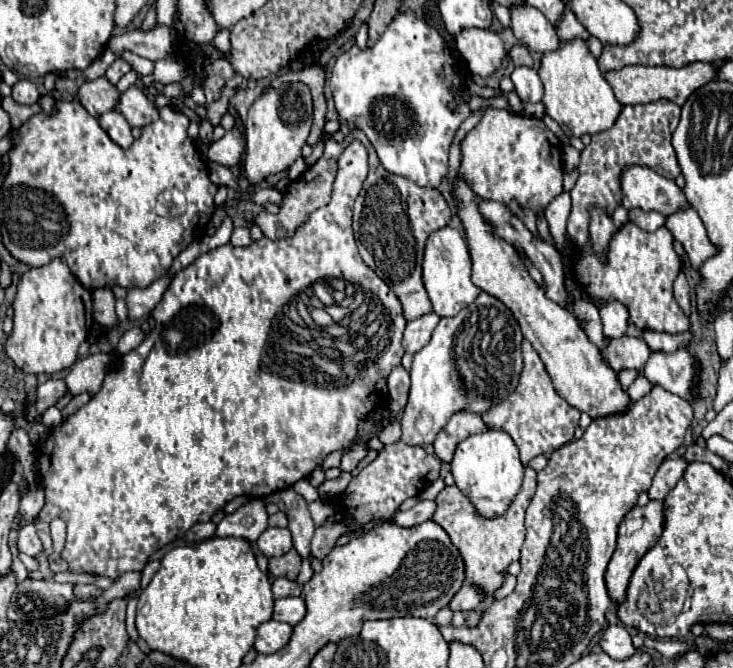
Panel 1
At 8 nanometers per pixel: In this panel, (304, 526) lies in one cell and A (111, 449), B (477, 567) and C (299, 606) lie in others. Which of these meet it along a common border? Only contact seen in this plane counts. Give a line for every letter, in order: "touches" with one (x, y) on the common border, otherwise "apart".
A: touches (278, 490)
B: apart
C: apart

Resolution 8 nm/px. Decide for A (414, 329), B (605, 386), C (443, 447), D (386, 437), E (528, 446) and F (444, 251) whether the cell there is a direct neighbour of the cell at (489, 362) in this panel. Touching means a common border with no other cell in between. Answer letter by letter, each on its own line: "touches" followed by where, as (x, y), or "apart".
A: touches (430, 337)
B: touches (507, 308)
C: touches (449, 419)
D: touches (401, 429)
E: touches (517, 383)
F: touches (463, 307)

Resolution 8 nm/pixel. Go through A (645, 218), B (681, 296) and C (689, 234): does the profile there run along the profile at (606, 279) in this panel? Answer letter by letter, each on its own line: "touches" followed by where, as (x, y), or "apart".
A: touches (643, 229)
B: touches (674, 298)
C: touches (670, 232)

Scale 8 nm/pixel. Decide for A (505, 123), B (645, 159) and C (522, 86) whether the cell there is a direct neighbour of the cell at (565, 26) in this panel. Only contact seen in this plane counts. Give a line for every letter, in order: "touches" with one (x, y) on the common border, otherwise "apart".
A: apart
B: apart
C: apart

